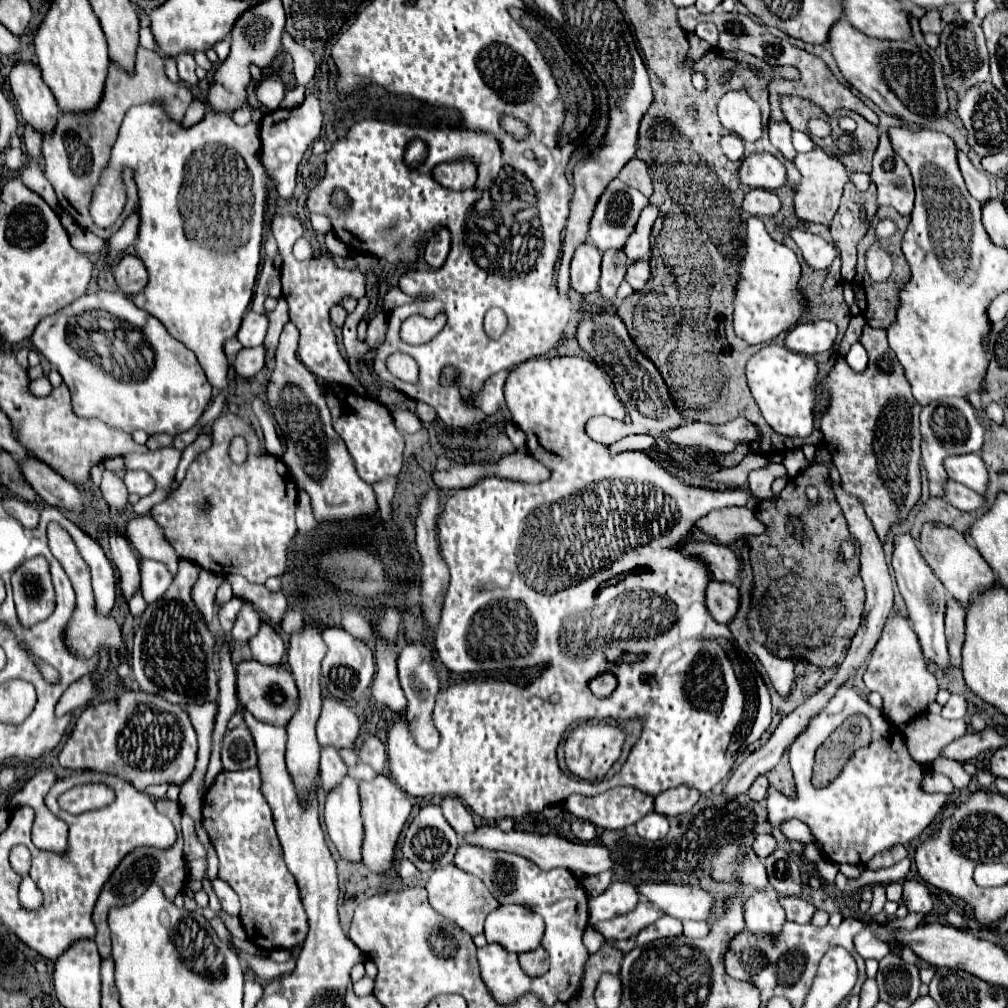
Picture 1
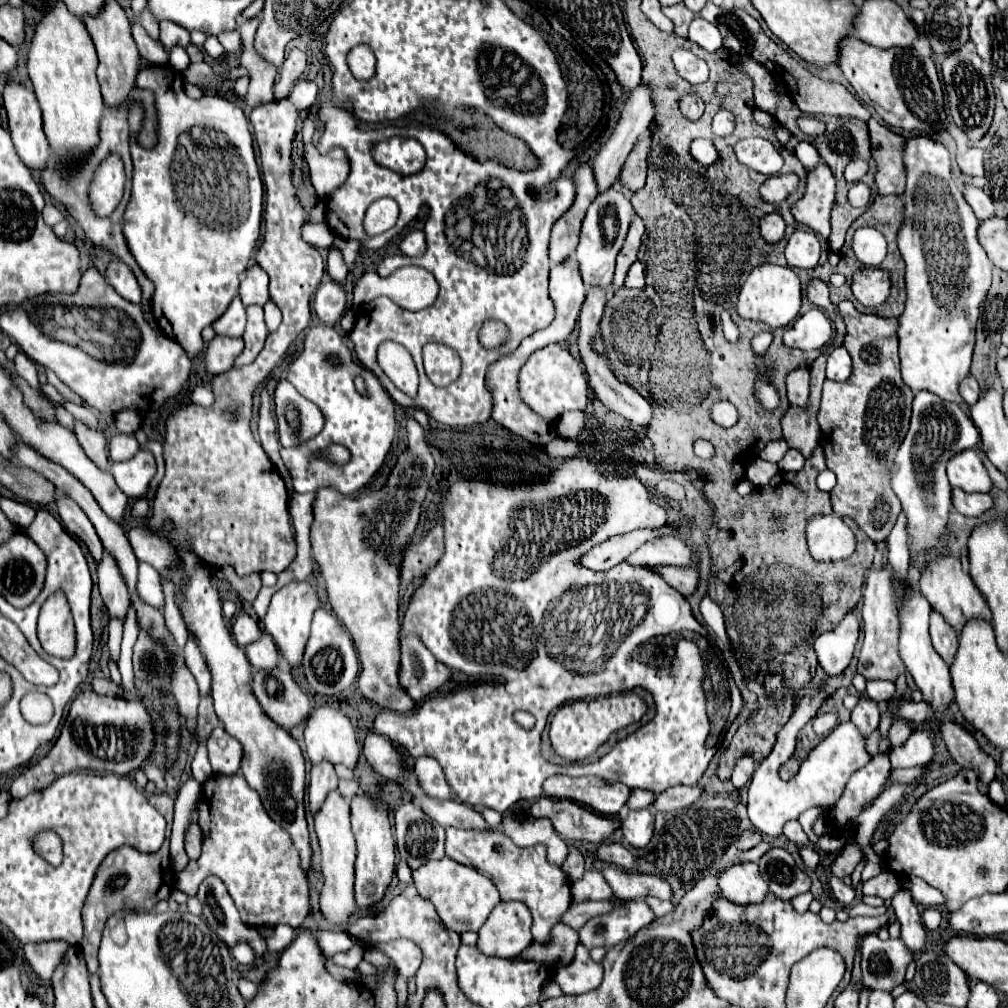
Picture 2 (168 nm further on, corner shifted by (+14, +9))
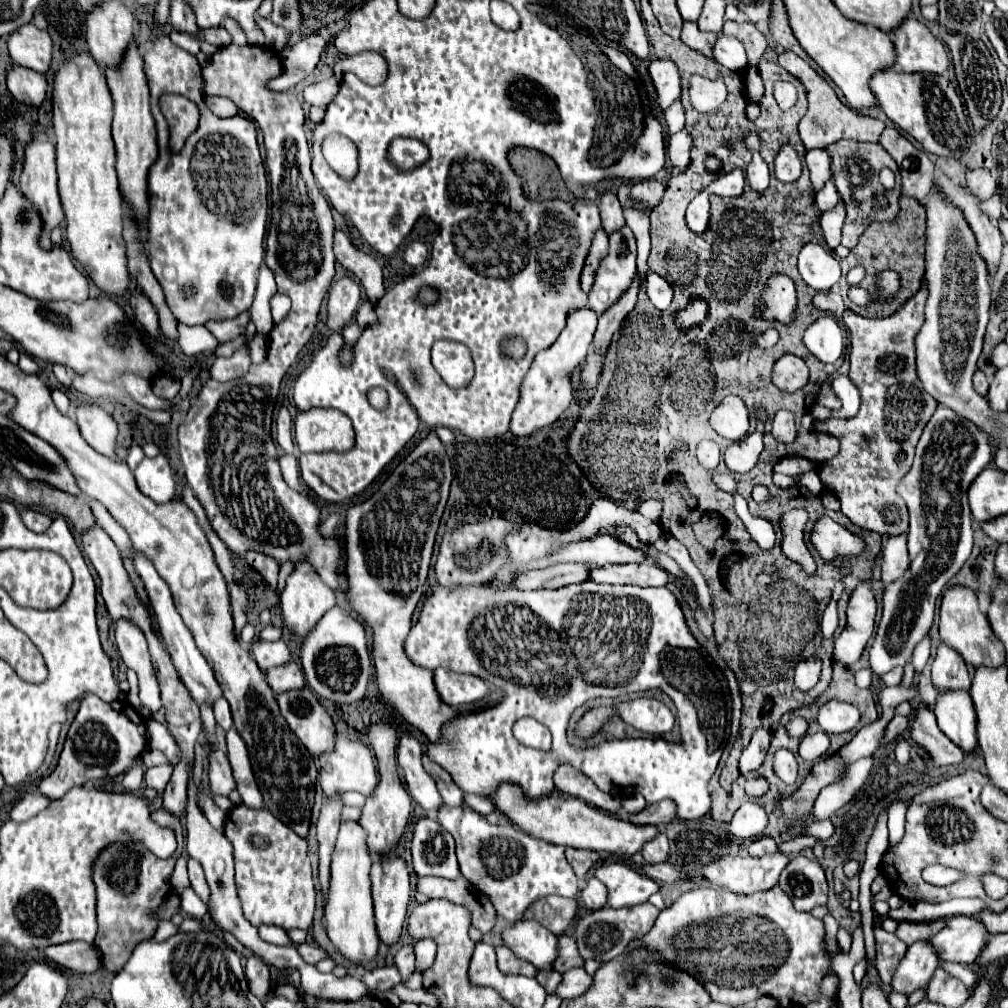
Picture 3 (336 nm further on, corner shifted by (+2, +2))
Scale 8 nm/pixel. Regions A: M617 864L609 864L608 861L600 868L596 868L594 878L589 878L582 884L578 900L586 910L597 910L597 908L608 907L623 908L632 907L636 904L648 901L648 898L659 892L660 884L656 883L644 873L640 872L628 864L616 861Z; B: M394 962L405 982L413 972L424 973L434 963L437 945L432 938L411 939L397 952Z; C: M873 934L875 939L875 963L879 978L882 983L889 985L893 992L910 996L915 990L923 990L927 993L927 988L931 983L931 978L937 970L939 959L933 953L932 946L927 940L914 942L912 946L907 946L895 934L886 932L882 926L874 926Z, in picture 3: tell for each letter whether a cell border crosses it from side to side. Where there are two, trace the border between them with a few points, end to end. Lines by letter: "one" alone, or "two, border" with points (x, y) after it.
A: two, border (594, 877), (606, 890), (607, 904)
B: two, border (417, 940), (413, 946), (415, 970)
C: two, border (909, 947), (893, 971), (889, 984)

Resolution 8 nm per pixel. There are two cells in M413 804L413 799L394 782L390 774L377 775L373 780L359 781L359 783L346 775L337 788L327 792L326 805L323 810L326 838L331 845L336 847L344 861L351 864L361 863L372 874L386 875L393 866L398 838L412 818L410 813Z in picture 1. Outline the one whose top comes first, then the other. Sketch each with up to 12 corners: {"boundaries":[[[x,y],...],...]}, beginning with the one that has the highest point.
{"boundaries":[[[390,774],[359,781],[361,864],[386,875],[413,799]],[[346,775],[327,792],[328,842],[361,863],[364,827],[359,783]]]}

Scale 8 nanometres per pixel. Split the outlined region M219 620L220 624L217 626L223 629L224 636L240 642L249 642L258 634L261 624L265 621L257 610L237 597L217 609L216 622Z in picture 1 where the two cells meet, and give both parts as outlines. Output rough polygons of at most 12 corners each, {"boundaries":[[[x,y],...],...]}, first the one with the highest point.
{"boundaries":[[[233,597],[217,609],[217,626],[230,637],[243,600]],[[245,603],[230,638],[249,642],[256,636],[264,618]]]}

